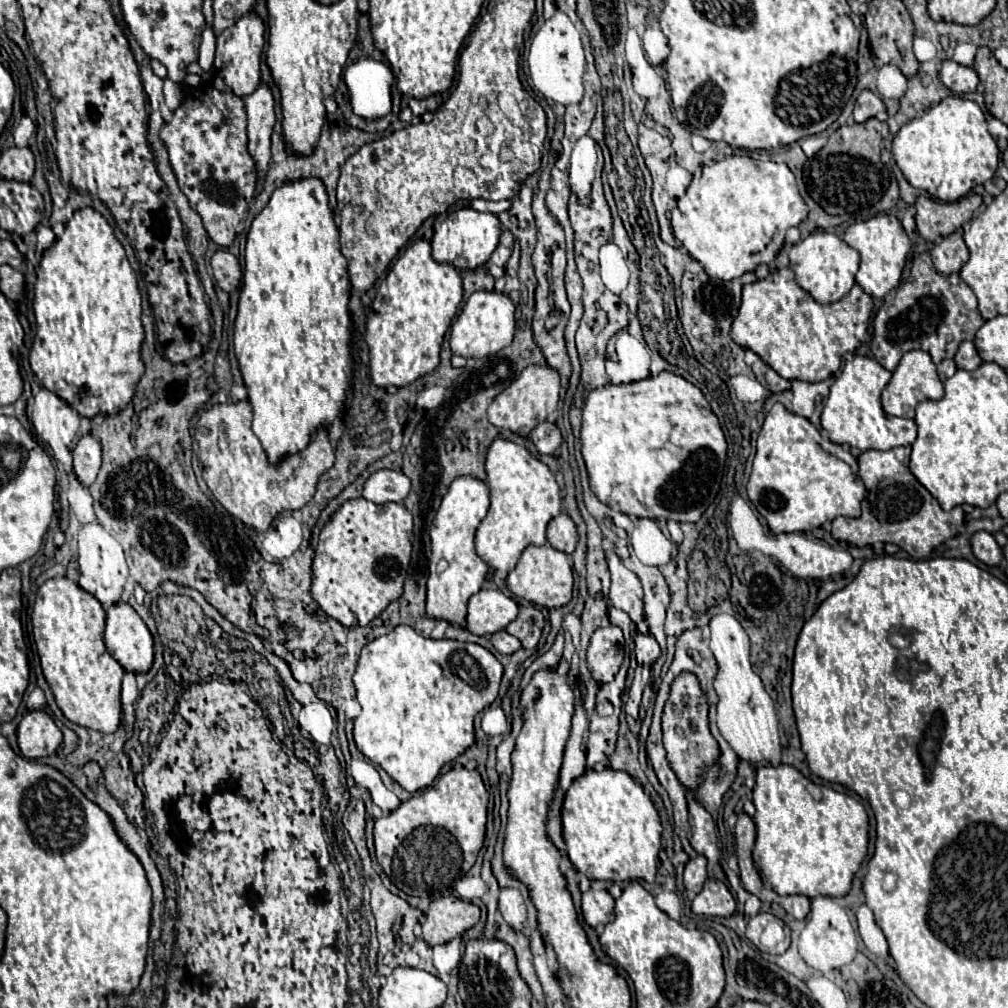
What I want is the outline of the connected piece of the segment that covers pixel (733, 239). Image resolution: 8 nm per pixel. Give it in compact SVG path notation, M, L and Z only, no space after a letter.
M726 156L720 162L712 162L702 166L702 176L694 178L682 198L678 198L676 208L672 210L672 228L680 246L684 246L694 260L698 260L710 278L732 280L750 270L750 258L756 252L762 252L774 232L774 210L780 200L796 200L800 198L796 180L792 170L786 164L778 164L772 160L754 160L750 156Z

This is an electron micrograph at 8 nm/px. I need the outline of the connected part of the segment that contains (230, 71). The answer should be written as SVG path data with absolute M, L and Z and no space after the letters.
M248 12L242 18L238 18L238 22L232 28L224 30L216 40L216 74L222 76L228 88L240 98L252 94L260 84L260 54L264 44L264 22L256 12Z

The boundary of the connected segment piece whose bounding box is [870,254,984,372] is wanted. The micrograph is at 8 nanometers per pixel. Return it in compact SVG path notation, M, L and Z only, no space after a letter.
M920 254L914 264L910 278L896 290L894 298L886 300L874 318L874 338L870 350L874 358L886 368L894 370L902 354L910 350L926 350L938 364L944 358L954 358L960 342L974 340L974 334L984 324L976 296L960 274L942 276L936 272L930 254Z

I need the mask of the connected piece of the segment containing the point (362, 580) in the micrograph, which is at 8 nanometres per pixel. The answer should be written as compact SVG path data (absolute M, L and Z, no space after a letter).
M346 500L320 530L312 560L312 598L340 624L366 626L402 594L413 541L413 517L402 504Z

